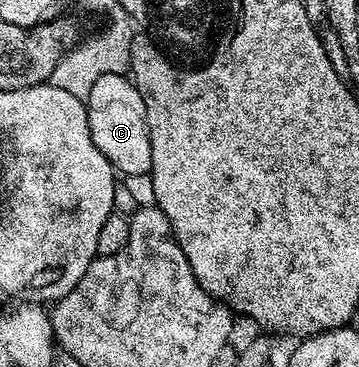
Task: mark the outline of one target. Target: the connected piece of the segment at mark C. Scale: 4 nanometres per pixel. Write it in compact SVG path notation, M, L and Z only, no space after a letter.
M106 73L94 82L85 99L85 106L91 139L98 150L110 160L113 169L121 175L147 175L152 168L148 121L145 101L135 83L127 75Z

